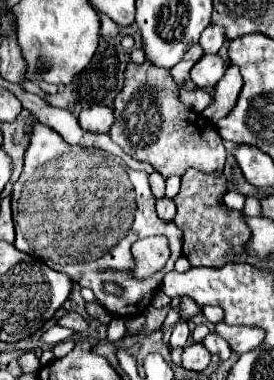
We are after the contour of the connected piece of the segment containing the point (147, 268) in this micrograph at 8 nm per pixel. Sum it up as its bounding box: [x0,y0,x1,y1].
[135,236,169,278]

